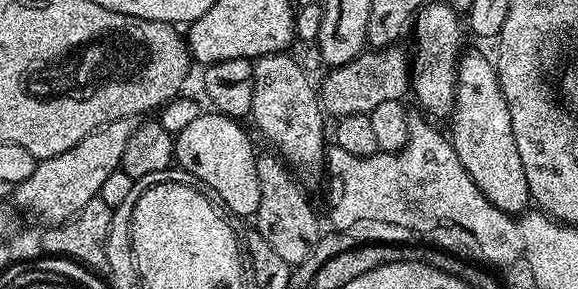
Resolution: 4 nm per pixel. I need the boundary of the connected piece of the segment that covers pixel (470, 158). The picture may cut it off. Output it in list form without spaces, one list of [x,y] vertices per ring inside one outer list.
[[[465,53],[456,69],[456,99],[450,115],[452,130],[450,141],[458,152],[458,160],[472,177],[472,182],[504,214],[517,216],[529,209],[530,199],[526,172],[522,169],[522,156],[518,156],[518,144],[514,144],[514,132],[510,120],[510,108],[506,96],[502,96],[500,76],[491,57],[484,54]]]

